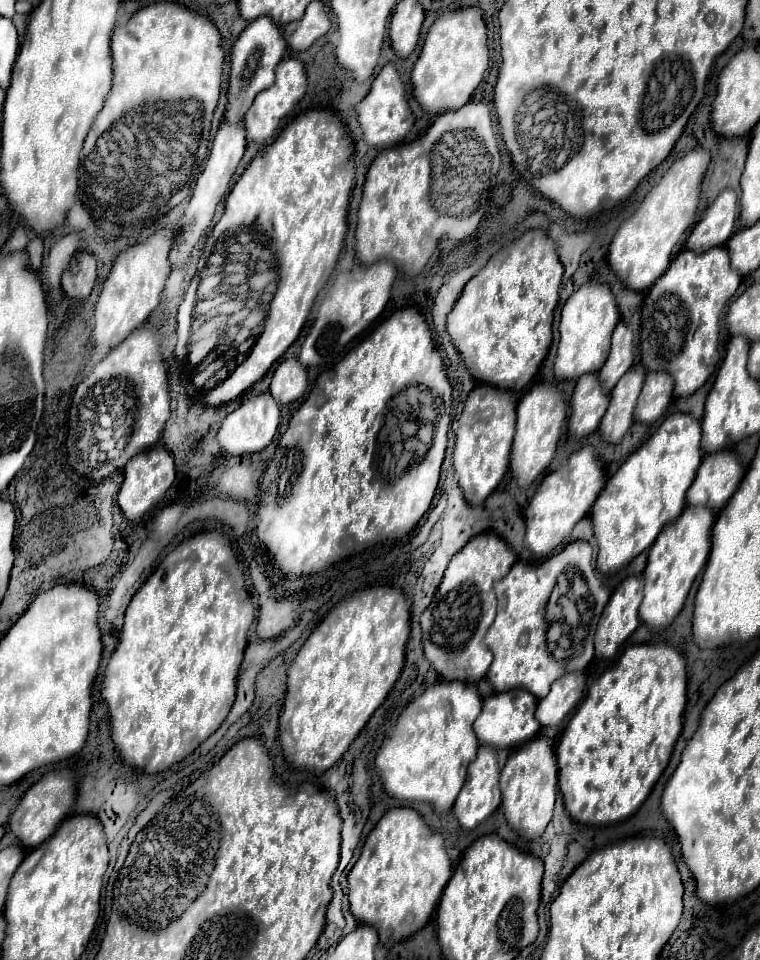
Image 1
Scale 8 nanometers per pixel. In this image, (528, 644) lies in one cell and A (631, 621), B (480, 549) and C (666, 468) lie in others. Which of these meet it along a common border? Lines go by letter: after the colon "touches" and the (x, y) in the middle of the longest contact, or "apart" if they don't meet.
A: touches (605, 605)
B: touches (494, 618)
C: touches (594, 564)

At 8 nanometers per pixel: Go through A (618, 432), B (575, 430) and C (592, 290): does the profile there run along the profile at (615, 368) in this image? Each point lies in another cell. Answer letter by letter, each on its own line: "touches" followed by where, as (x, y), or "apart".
A: touches (620, 378)
B: touches (601, 385)
C: touches (609, 347)

